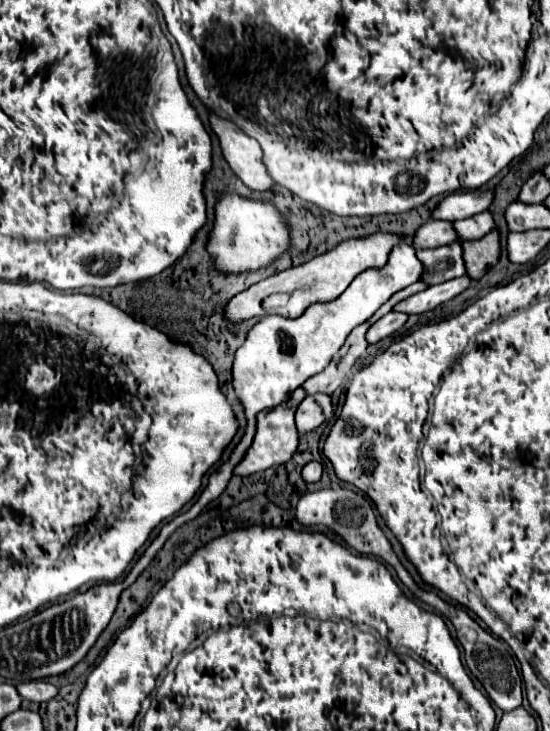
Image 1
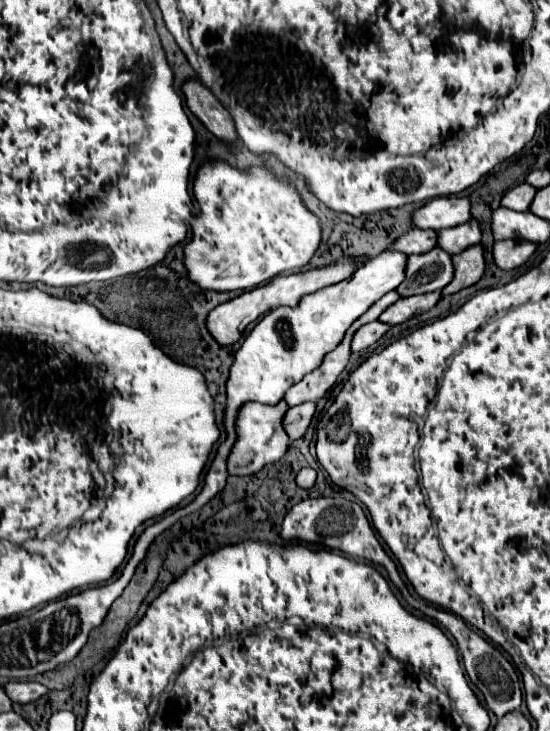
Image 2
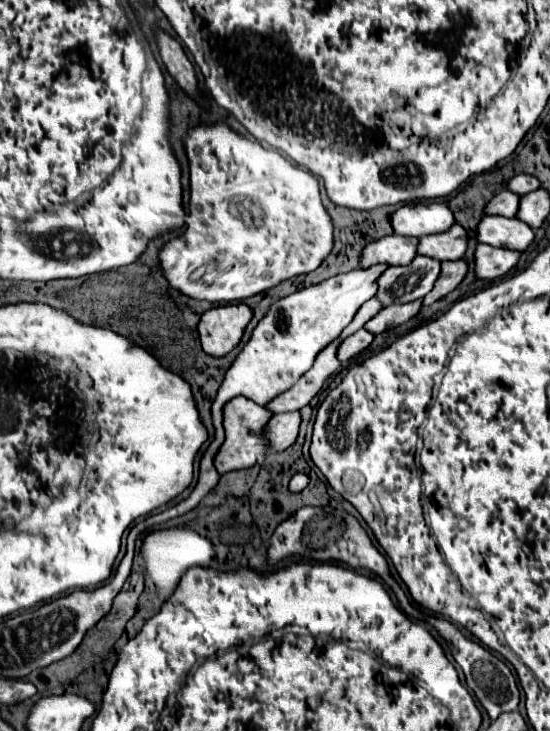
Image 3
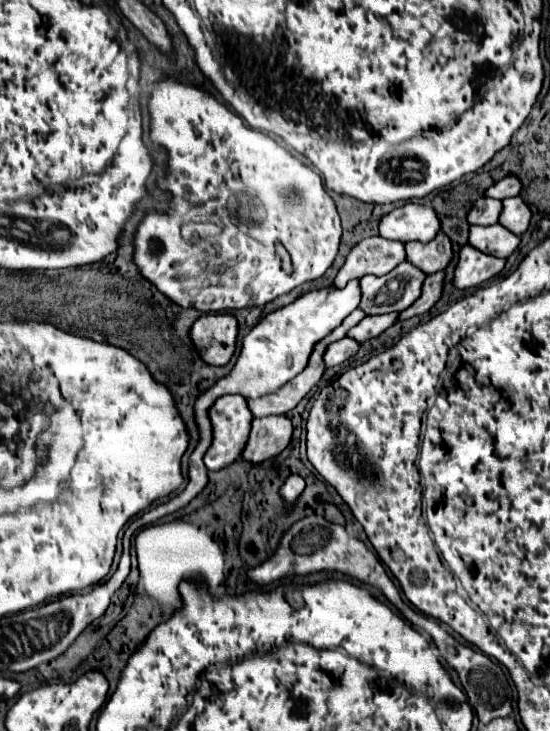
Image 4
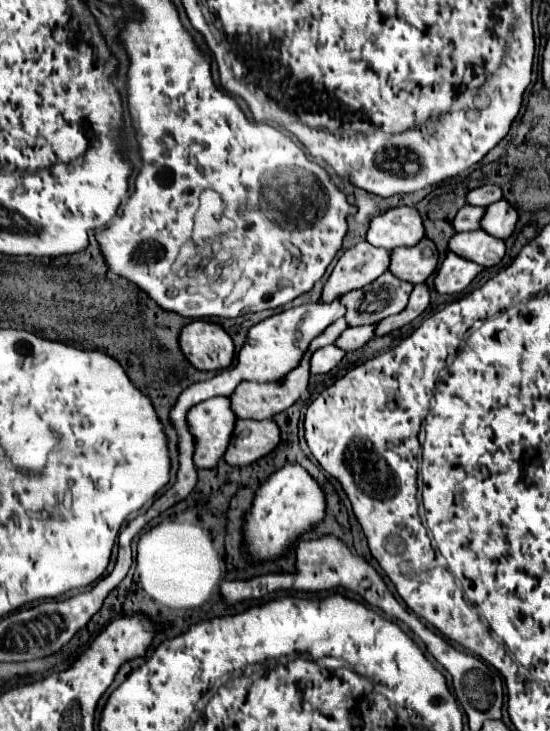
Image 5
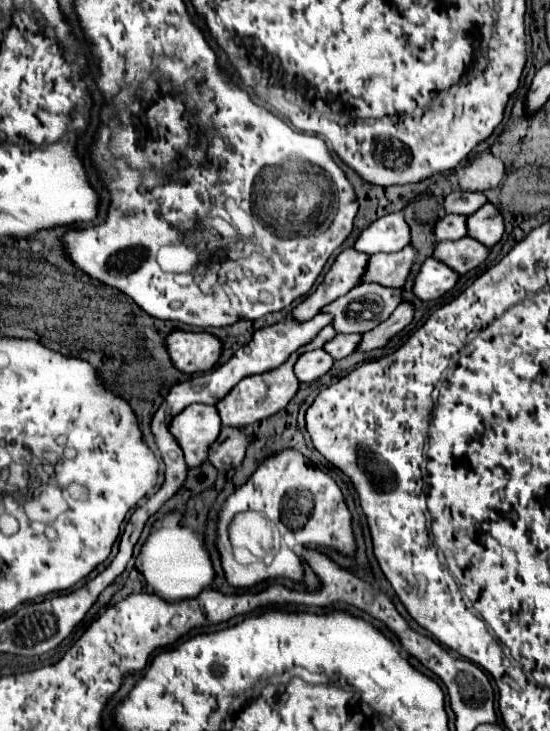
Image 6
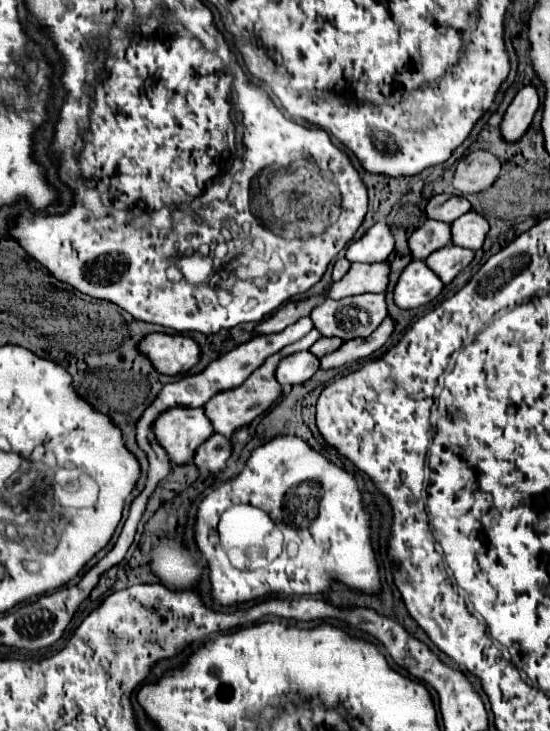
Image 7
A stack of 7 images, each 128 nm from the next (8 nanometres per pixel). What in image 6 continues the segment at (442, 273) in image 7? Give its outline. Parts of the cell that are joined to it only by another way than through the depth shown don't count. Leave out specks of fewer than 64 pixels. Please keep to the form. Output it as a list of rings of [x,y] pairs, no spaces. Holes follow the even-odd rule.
[[[460,238],[454,242],[442,242],[436,246],[434,258],[442,264],[448,264],[458,274],[466,274],[468,270],[476,268],[488,256],[488,248],[474,238]]]

